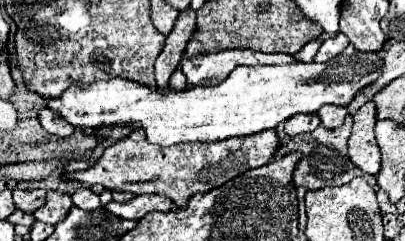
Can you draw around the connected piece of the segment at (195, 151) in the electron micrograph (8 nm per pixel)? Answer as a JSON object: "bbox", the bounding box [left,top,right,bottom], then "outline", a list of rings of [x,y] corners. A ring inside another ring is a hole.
{"bbox":[64,129,278,207],"outline":[[[266,129],[264,133],[254,133],[248,137],[230,137],[228,141],[184,143],[172,147],[146,143],[144,131],[132,131],[128,137],[106,147],[96,165],[84,171],[66,173],[64,177],[76,179],[84,185],[102,183],[110,191],[124,191],[134,195],[158,193],[172,199],[178,207],[186,207],[188,199],[194,193],[210,191],[242,175],[248,169],[266,165],[272,159],[276,147],[278,147],[278,135],[274,129]]]}

